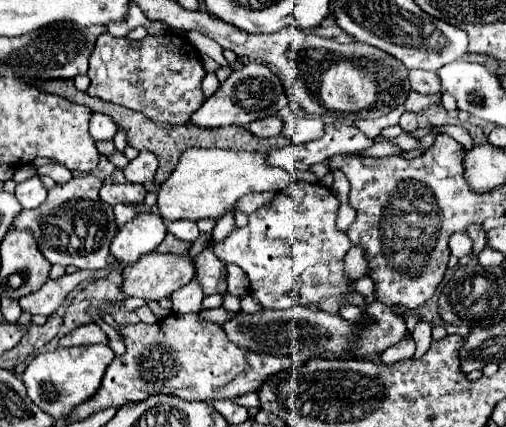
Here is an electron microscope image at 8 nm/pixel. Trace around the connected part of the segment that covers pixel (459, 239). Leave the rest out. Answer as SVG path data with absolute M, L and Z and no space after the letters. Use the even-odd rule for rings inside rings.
M456 232L450 236L450 252L456 256L456 258L462 258L466 254L472 252L472 242L468 238L468 234L464 232Z

